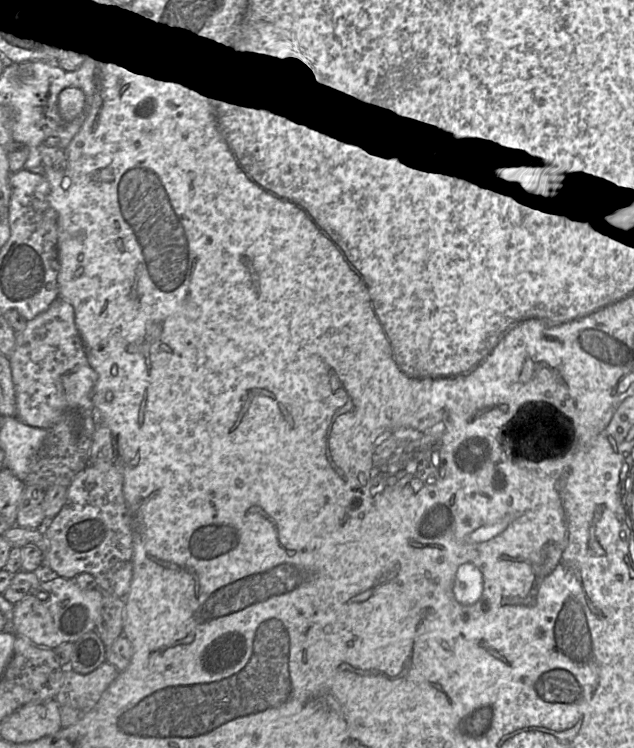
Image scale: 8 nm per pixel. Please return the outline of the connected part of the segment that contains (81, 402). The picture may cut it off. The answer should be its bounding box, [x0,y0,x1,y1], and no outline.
[8,298,98,429]

